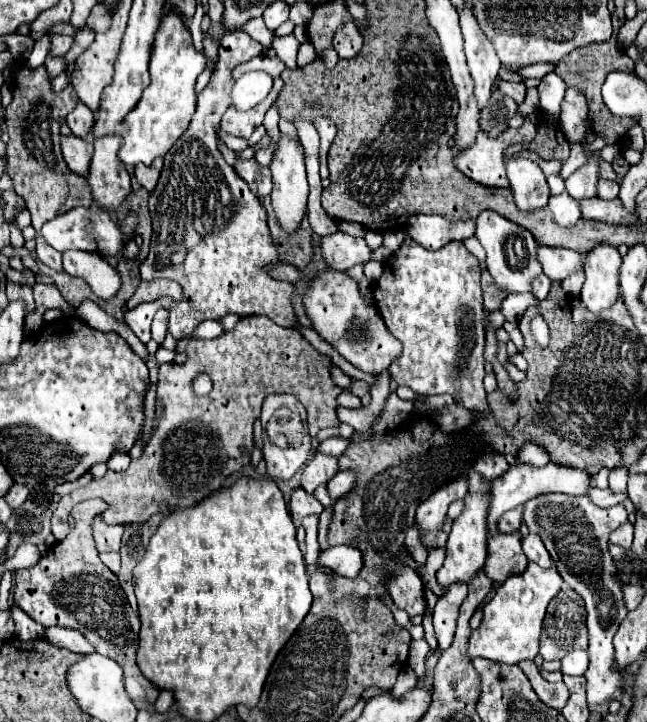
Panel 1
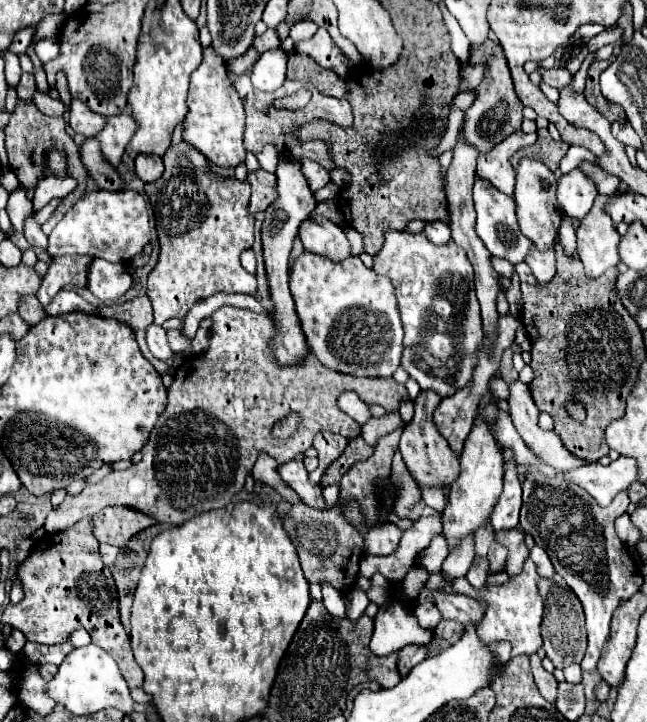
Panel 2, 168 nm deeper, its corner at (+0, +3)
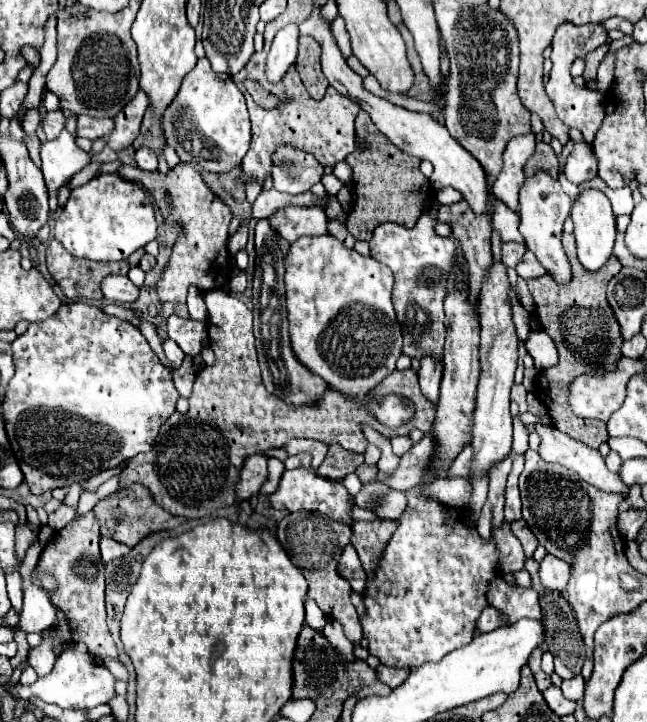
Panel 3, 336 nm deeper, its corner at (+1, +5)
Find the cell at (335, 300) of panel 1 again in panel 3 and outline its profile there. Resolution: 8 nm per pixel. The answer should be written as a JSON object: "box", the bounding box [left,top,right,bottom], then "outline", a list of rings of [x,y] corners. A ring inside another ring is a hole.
{"box":[284,236,414,428],"outline":[[[316,236],[316,238],[300,238],[290,246],[290,252],[284,258],[286,274],[286,298],[288,298],[288,320],[290,320],[290,340],[296,358],[322,376],[328,386],[352,394],[362,406],[367,406],[370,412],[376,414],[380,422],[394,428],[404,424],[414,406],[395,394],[374,400],[365,399],[374,386],[378,386],[388,374],[394,372],[396,360],[402,354],[402,330],[396,320],[396,312],[392,308],[392,286],[394,276],[392,270],[374,260],[372,256],[360,256],[356,250],[344,248],[334,236]]]}

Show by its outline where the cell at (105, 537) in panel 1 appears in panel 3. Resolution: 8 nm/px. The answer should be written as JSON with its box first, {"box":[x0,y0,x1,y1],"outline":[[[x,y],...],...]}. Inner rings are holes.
{"box":[94,484,184,546],"outline":[[[134,484],[130,488],[126,488],[120,494],[110,494],[108,498],[100,500],[94,508],[94,514],[100,522],[100,534],[106,538],[112,538],[120,544],[126,546],[136,546],[146,534],[156,532],[156,530],[168,530],[168,528],[176,528],[178,524],[184,522],[184,518],[176,518],[170,512],[162,510],[150,496],[148,488],[144,488],[142,484]]]}

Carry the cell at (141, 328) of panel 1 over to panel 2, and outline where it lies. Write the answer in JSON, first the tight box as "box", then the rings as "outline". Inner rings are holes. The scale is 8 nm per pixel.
{"box":[147,324,175,362],"outline":[[[155,324],[149,326],[147,344],[149,344],[149,350],[153,352],[155,358],[159,358],[163,362],[175,360],[175,352],[169,348],[169,342],[167,342],[167,332],[161,326],[155,326]]]}

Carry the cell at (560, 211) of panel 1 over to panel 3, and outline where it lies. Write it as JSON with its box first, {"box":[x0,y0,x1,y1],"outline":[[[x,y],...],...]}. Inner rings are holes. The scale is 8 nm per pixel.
{"box":[564,144,598,184],"outline":[[[576,144],[572,154],[568,156],[566,168],[564,168],[566,178],[572,184],[582,184],[592,180],[598,172],[596,172],[596,158],[592,154],[592,146],[590,144]]]}

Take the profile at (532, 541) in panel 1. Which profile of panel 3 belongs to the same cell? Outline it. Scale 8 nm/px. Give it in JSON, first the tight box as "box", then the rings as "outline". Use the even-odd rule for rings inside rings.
{"box":[540,554,570,590],"outline":[[[550,554],[540,562],[540,582],[550,590],[564,590],[570,578],[570,566]]]}

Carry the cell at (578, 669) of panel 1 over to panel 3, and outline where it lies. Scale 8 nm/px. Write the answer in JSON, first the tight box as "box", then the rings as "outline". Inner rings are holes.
{"box":[562,676,584,700],"outline":[[[576,676],[576,678],[570,678],[570,680],[564,680],[562,682],[562,692],[564,692],[564,696],[568,696],[570,700],[580,700],[582,696],[584,696],[584,678],[582,676]]]}

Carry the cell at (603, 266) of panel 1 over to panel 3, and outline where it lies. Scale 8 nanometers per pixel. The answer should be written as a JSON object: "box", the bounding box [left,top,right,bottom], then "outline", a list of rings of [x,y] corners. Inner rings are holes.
{"box":[572,190,616,272],"outline":[[[582,190],[572,206],[572,220],[574,220],[574,236],[578,246],[578,260],[586,270],[592,272],[600,270],[612,256],[614,238],[616,238],[616,216],[612,214],[610,200],[600,190]]]}

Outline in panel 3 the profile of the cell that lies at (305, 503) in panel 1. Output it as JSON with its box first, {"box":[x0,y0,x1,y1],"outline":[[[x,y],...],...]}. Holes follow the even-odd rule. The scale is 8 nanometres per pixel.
{"box":[236,454,268,500],"outline":[[[254,454],[244,462],[240,482],[236,486],[236,498],[248,500],[250,496],[258,494],[264,480],[268,480],[268,460],[262,454]]]}

